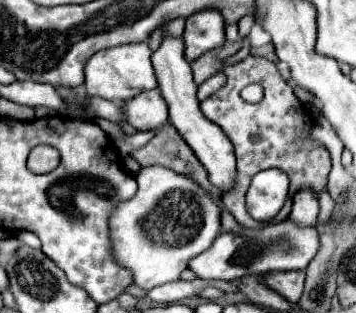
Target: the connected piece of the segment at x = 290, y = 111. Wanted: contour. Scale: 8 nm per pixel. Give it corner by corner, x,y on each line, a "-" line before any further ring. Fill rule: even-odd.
247,57
245,61
231,65
223,71
227,75
227,85
201,103
201,113
223,129
223,133
233,143
237,157
235,183
227,193
221,193
221,199
241,227
261,229
263,223
257,223
253,217
249,217
245,209
245,193
253,175
263,169
277,167
289,175
291,193
309,189
315,195
319,195
327,187
331,157
323,145
317,145
307,137
307,129
313,125
313,119
307,113
307,109
299,103
299,99
293,95
293,87
289,87
285,79
279,75
275,63
261,57
-
251,83
259,83
265,89
265,95
257,105
243,101
239,95
241,89

